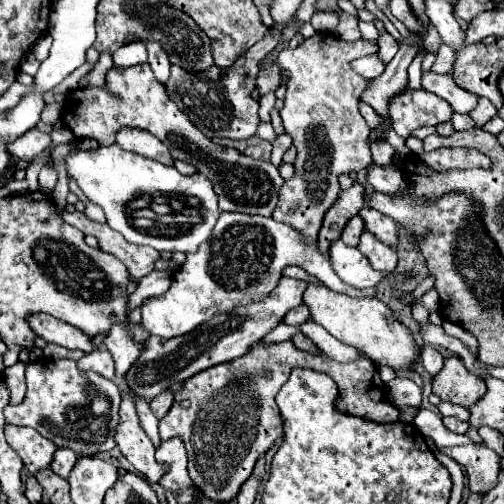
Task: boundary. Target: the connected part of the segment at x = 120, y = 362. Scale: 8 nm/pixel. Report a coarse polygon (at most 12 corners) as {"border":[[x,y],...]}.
{"border":[[122,323],[112,325],[104,345],[114,355],[116,375],[140,355],[138,343]]}

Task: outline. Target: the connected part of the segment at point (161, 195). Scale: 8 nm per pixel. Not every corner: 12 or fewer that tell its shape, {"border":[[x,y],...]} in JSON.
{"border":[[118,145],[66,155],[68,179],[128,243],[196,251],[212,183]]}

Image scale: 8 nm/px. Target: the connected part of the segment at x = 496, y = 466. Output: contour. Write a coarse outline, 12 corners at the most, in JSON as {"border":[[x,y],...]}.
{"border":[[480,445],[438,447],[466,473],[472,493],[496,487],[500,457]]}

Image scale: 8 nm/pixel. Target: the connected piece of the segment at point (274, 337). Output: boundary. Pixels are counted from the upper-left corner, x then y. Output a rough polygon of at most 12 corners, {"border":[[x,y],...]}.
{"border":[[280,323],[262,341],[280,343],[302,335],[300,327]]}

